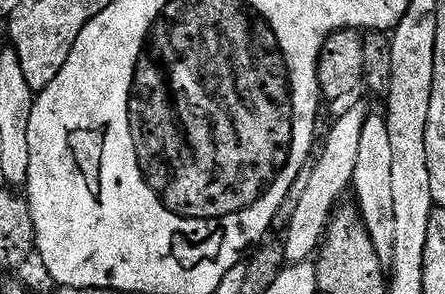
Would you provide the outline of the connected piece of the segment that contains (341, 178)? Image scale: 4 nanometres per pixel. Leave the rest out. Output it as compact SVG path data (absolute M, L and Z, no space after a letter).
M355 104L348 112L341 113L335 125L328 130L323 153L315 160L311 181L305 185L305 194L283 236L283 255L288 263L306 263L320 247L327 225L331 223L332 215L340 203L338 200L342 198L343 191L351 188L353 170L357 167L361 130L365 130L368 115L369 109L365 105Z

